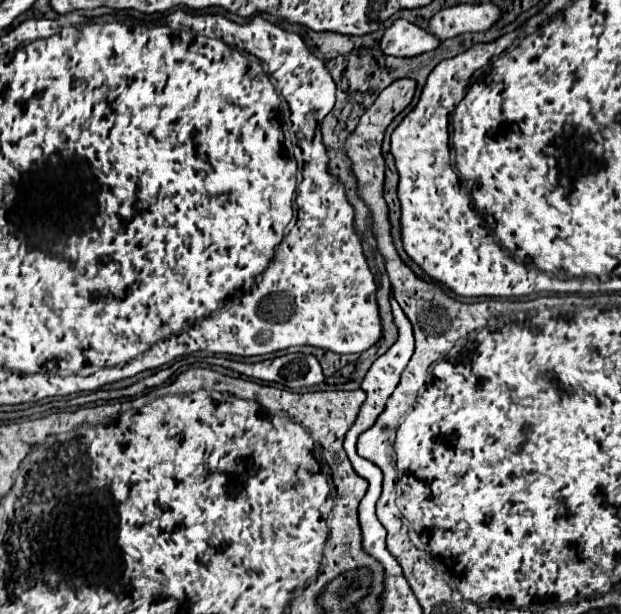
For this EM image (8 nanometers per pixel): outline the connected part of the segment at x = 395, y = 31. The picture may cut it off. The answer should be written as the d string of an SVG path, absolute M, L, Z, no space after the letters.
M398 19L390 29L386 29L380 41L382 51L394 57L416 57L416 55L434 51L438 45L440 45L440 39L436 35L404 19Z

